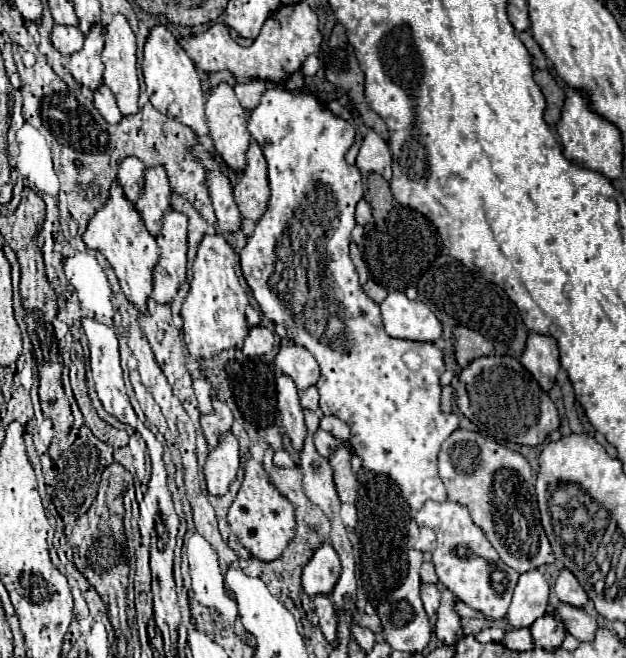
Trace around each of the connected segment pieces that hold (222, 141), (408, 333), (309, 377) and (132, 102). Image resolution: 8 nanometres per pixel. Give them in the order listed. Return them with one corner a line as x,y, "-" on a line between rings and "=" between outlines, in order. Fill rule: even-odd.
220,83
216,89
210,91
208,101
206,101
206,121
210,129
210,137
214,141
214,147
218,155
228,163
230,169
240,171
246,165
246,151
250,145
250,133
246,129
246,115
242,105
238,103
234,89
228,83
=
392,291
380,303
384,329
390,337
406,341
430,341
436,343
442,337
442,323
422,303
410,301
404,293
=
290,343
278,351
278,355
274,359
274,367
276,367
276,371
288,375
296,383
298,391
308,389
320,377
320,367
318,367
318,361
314,359
314,355
294,343
=
114,15
106,27
106,45
102,51
104,63
104,83
116,97
118,109
124,115
138,113
138,73
136,73
136,37
124,15

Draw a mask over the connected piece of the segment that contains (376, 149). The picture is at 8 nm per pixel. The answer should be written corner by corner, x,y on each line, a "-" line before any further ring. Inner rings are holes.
368,131
360,153
356,157
356,167
362,173
380,173
384,179
392,179
392,157
390,157
390,147
388,143
376,133
376,131

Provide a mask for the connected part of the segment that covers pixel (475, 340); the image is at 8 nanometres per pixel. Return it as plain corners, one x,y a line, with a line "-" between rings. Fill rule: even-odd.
456,327
454,329
454,349
456,349
456,361
460,367
466,367
472,359
482,357
482,355
490,355
494,351
492,343
480,335
474,329
468,327

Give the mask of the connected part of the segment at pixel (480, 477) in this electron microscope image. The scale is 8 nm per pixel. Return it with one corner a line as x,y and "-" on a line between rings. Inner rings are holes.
456,429
442,443
438,469
448,489
448,501
468,507
472,521
484,531
486,539
508,567
526,573
554,563
548,537
540,523
532,469
518,451
502,447
480,433

